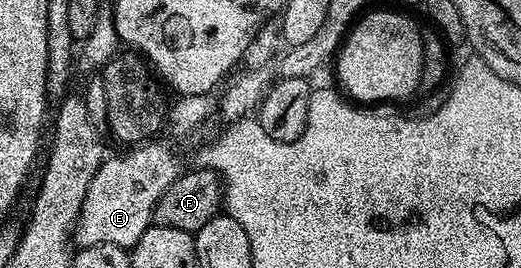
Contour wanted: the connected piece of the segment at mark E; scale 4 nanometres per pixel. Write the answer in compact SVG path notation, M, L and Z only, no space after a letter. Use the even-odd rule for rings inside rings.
M149 140L134 145L125 150L126 154L106 157L101 163L99 172L95 172L91 180L91 188L87 188L87 196L79 212L75 231L78 247L115 244L132 248L139 236L143 236L143 232L154 225L153 213L155 204L159 204L159 196L163 196L163 192L167 192L167 188L171 188L174 180L183 173L176 152L157 141Z

